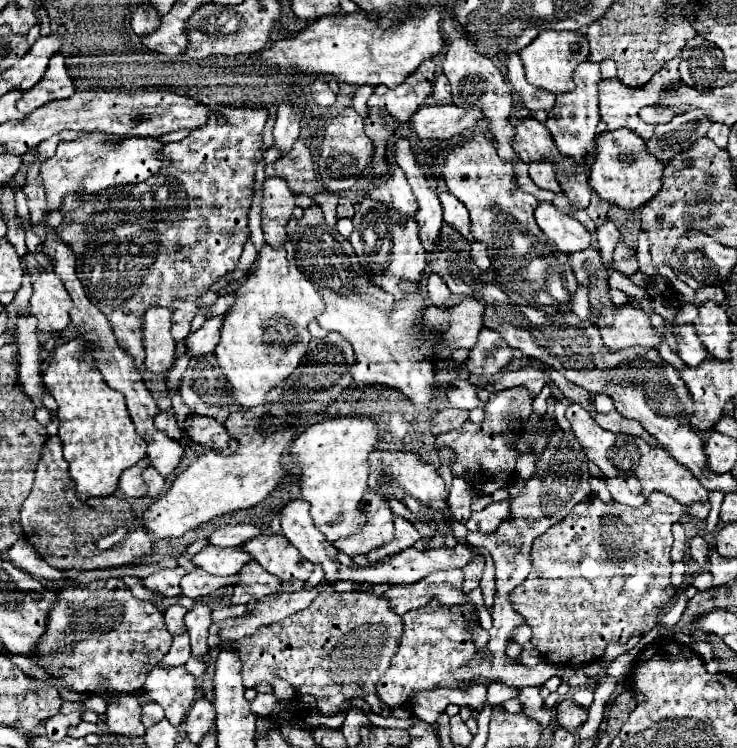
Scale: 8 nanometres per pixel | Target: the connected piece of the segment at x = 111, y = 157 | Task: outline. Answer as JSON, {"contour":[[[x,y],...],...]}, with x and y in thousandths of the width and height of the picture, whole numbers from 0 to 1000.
{"contour":[[[126,176],[118,184],[104,184],[96,190],[80,190],[75,209],[61,211],[56,217],[56,238],[58,254],[64,262],[64,286],[69,281],[80,281],[85,273],[88,259],[99,257],[104,262],[113,259],[132,259],[145,251],[167,249],[167,246],[186,246],[199,241],[202,235],[213,233],[218,225],[229,219],[229,211],[218,209],[221,190],[210,184],[170,184],[161,195],[145,195],[148,184],[137,176]]]}

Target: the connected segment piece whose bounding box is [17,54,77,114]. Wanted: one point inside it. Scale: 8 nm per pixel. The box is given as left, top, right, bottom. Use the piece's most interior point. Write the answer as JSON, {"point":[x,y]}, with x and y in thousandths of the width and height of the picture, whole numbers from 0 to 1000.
{"point":[76,112]}

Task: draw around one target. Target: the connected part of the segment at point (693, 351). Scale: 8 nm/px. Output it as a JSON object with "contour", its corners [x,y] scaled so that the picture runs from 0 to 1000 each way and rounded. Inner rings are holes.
{"contour":[[[919,433],[919,473],[927,479],[927,484],[935,492],[946,492],[948,484],[962,479],[959,465],[954,465],[954,457],[948,455],[948,447],[943,444],[940,433]]]}

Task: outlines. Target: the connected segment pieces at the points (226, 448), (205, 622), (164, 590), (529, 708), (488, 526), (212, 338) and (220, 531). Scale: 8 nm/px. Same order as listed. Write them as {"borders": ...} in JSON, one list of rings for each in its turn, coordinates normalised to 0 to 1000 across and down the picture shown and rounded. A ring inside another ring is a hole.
{"borders":[[[[256,553],[251,561],[251,575],[262,591],[278,594],[284,599],[297,599],[305,607],[316,607],[324,599],[324,591],[313,586],[305,570],[294,564],[292,559],[273,556],[273,553]]],[[[265,802],[265,810],[251,821],[254,845],[259,850],[259,872],[265,877],[278,877],[284,872],[281,864],[281,842],[286,837],[286,816],[278,807]]],[[[235,759],[235,762],[213,762],[210,767],[194,773],[194,783],[205,791],[216,791],[221,797],[240,797],[246,794],[243,778],[254,765],[248,759]]],[[[712,917],[704,925],[704,936],[710,939],[710,952],[718,960],[729,963],[734,968],[734,973],[742,973],[748,965],[748,952],[737,949],[739,936],[731,930],[731,922],[734,922],[734,917]]],[[[693,668],[682,671],[666,671],[658,682],[642,684],[639,693],[634,695],[634,709],[636,711],[672,711],[677,701],[688,698],[693,693]]],[[[286,422],[270,441],[259,444],[254,452],[254,468],[259,471],[259,476],[289,471],[297,457],[300,436],[303,436],[303,422]]],[[[319,701],[319,703],[300,703],[294,706],[286,719],[284,719],[284,727],[286,730],[297,730],[297,733],[316,733],[316,730],[324,730],[330,727],[332,722],[338,719],[346,719],[357,714],[351,706],[341,703],[341,701]]]]}

